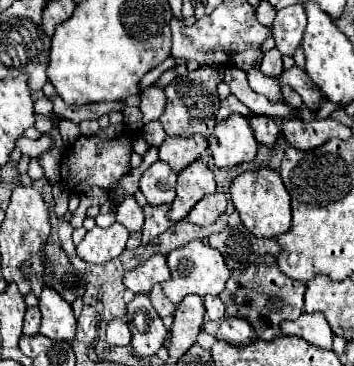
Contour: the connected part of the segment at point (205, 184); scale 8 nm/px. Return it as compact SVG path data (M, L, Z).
M197 159L177 175L177 197L171 203L169 219L185 219L187 211L191 211L191 207L209 193L215 193L213 171L203 163L203 159Z

